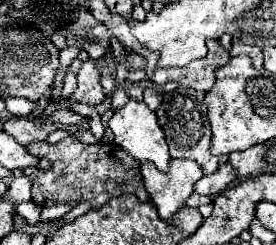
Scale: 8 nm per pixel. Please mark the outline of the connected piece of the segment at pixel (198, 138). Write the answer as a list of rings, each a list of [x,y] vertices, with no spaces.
[[[199,90],[167,92],[163,94],[163,102],[157,108],[157,118],[159,118],[161,130],[165,132],[171,158],[191,158],[201,166],[205,174],[213,174],[221,164],[227,162],[227,158],[209,154],[211,128],[209,128],[209,116],[207,116],[207,106],[203,102],[203,96],[205,94]]]

